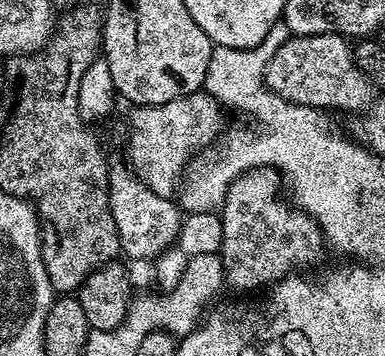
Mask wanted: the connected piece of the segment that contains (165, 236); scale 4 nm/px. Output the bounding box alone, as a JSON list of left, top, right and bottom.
[108,162,183,261]

